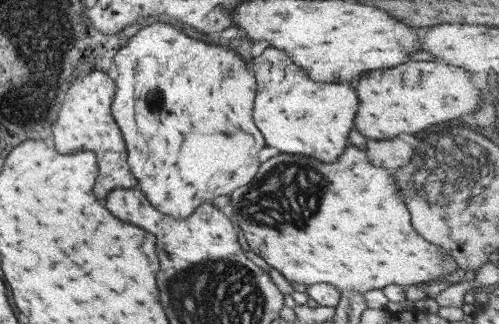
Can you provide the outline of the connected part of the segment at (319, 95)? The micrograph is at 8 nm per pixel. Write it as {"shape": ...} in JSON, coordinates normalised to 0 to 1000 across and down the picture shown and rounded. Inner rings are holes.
{"shape":[[[539,145],[521,164],[519,176],[513,173],[507,182],[507,231],[515,244],[515,306],[511,306],[511,343],[507,343],[511,386],[523,398],[535,448],[559,460],[561,472],[619,478],[639,497],[663,503],[695,457],[699,404],[707,398],[707,367],[719,318],[715,293],[695,262],[623,247],[615,225],[607,225],[605,210],[591,201],[579,176],[573,157]]]}

